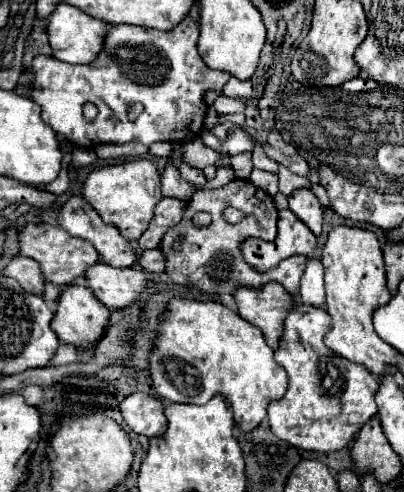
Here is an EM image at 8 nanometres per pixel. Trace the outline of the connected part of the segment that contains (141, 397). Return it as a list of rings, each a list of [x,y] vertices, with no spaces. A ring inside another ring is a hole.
[[[130,394],[122,404],[120,412],[124,422],[136,432],[146,438],[162,436],[166,432],[166,416],[164,406],[158,398],[148,394]]]

